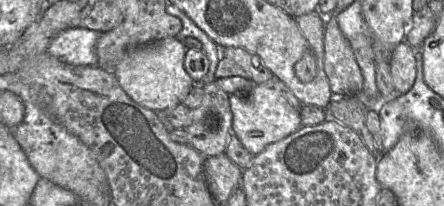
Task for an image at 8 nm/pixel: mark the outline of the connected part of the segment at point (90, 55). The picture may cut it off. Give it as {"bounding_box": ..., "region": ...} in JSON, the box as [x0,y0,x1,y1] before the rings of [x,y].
{"bounding_box":[48,28,102,66],"region":[[[68,28],[49,44],[48,53],[70,65],[97,66],[96,43],[102,33],[86,28]]]}

